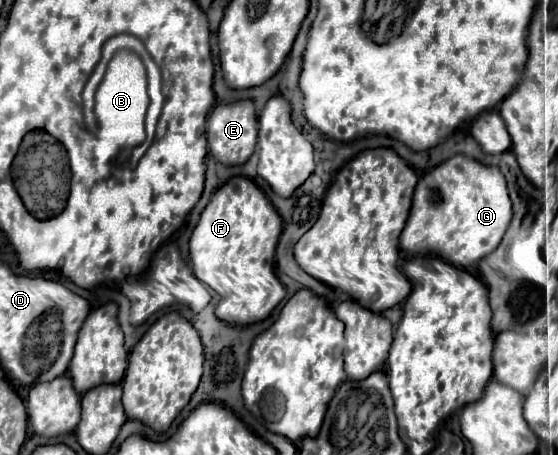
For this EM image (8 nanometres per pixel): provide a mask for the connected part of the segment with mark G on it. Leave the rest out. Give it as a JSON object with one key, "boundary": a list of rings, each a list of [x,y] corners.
{"boundary":[[[457,154],[419,180],[411,214],[401,234],[401,250],[439,256],[451,266],[465,270],[499,246],[511,218],[511,200],[501,170]]]}

